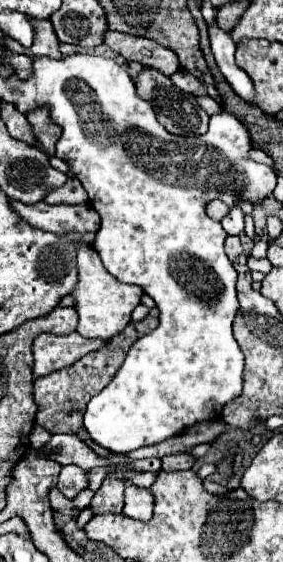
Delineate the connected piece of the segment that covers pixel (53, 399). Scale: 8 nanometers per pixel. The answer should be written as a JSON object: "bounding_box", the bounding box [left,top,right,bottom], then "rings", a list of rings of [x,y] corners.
{"bounding_box":[34,317,158,457],"rings":[[[146,317],[144,321],[140,323],[128,323],[128,327],[118,333],[116,337],[112,337],[106,347],[98,349],[98,351],[92,351],[88,355],[84,355],[80,361],[76,361],[74,365],[66,367],[66,369],[60,369],[60,371],[54,371],[46,377],[40,377],[36,383],[34,383],[34,401],[38,405],[38,413],[36,413],[36,423],[42,425],[48,433],[70,433],[70,435],[78,435],[92,451],[96,451],[98,455],[106,457],[108,451],[104,447],[98,447],[98,443],[94,443],[88,435],[88,431],[84,429],[84,423],[82,423],[82,415],[86,411],[86,403],[106,387],[106,383],[110,383],[110,379],[114,379],[114,375],[118,373],[118,367],[124,363],[130,347],[136,343],[138,337],[154,331],[158,327],[158,319],[156,317]]]}

